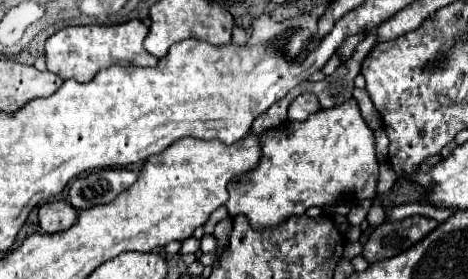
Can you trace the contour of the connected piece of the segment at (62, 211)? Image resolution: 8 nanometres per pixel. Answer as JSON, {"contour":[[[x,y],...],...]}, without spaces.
{"contour":[[[49,201],[39,207],[39,225],[45,233],[59,233],[77,221],[79,211],[67,201]]]}

